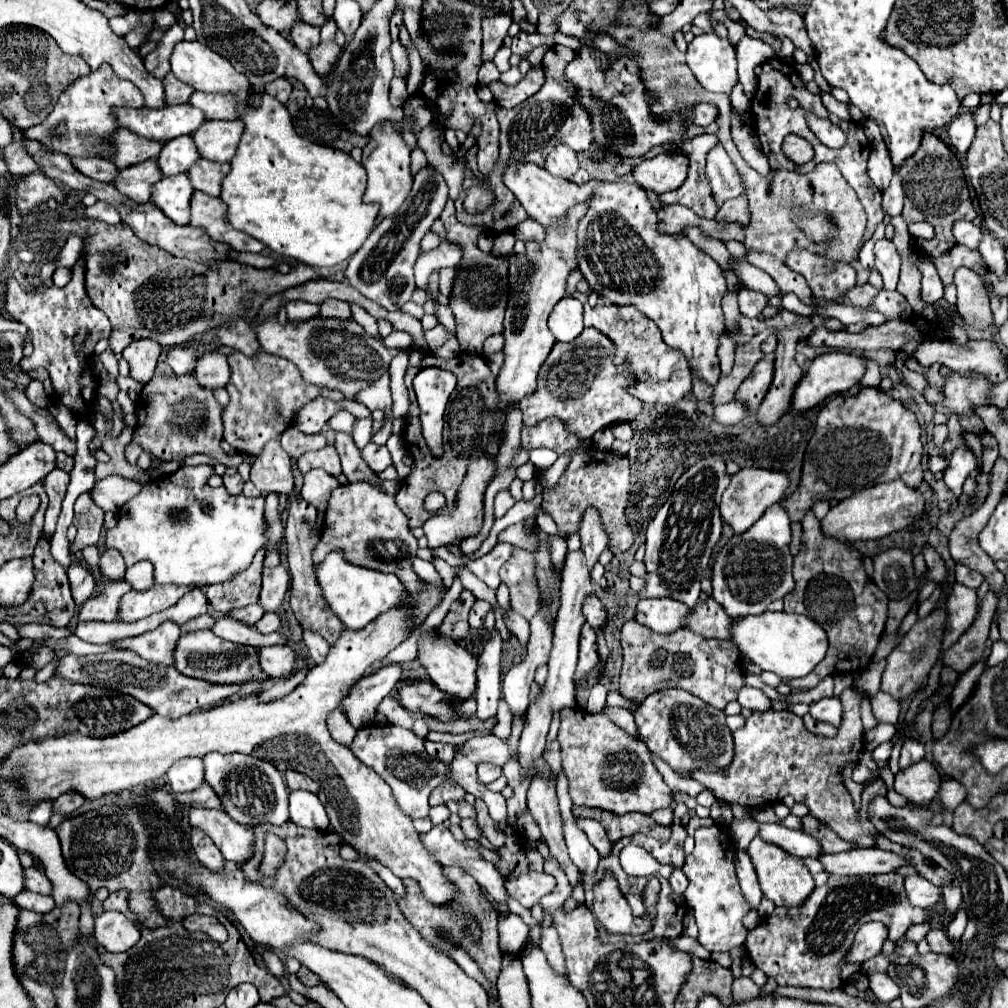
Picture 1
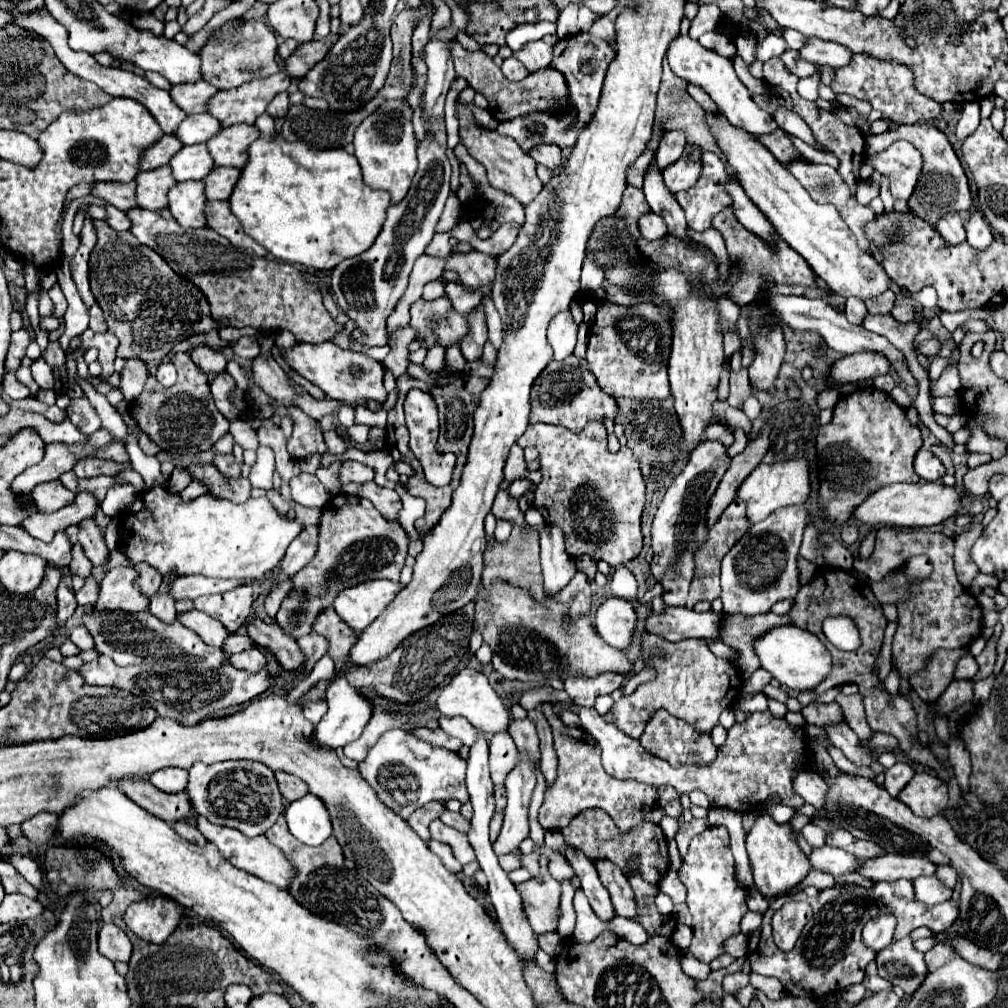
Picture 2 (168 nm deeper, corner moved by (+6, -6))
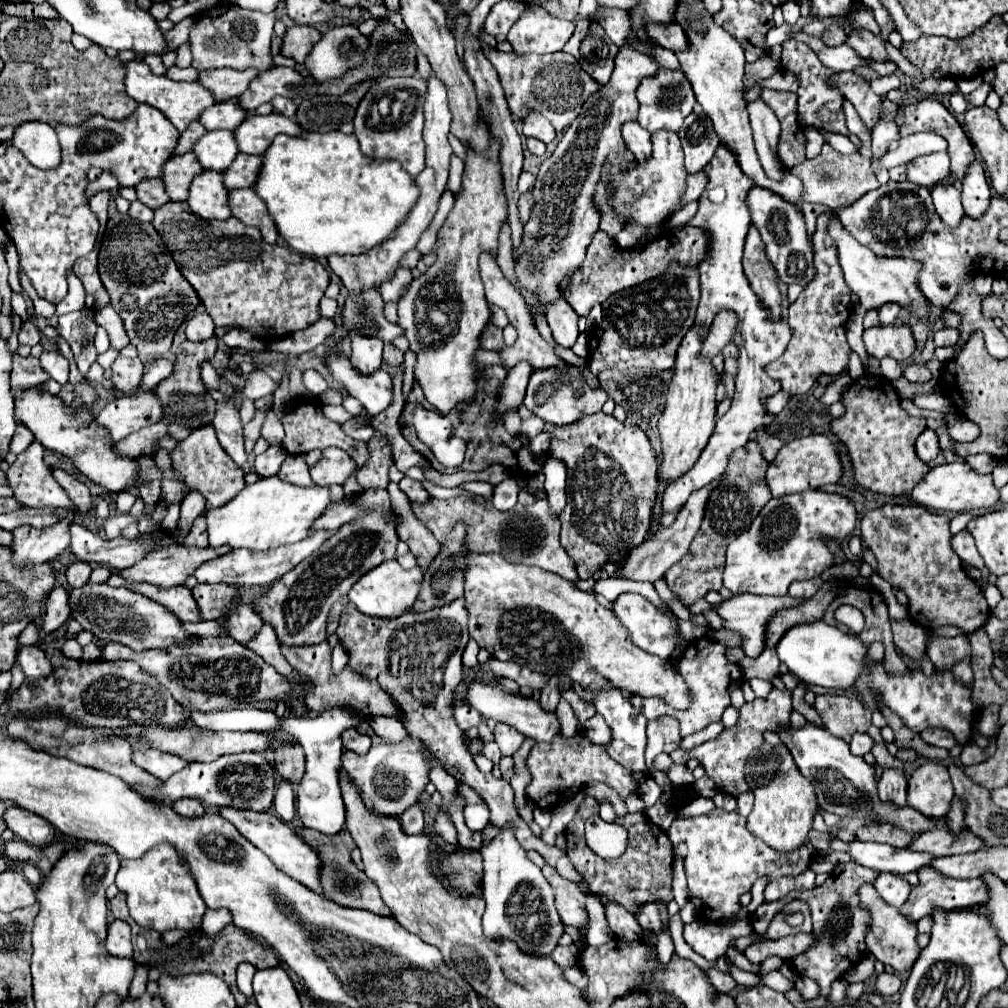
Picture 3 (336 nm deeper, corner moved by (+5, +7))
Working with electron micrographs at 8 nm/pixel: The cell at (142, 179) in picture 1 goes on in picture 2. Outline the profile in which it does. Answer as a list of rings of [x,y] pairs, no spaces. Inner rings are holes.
[[[162,166],[150,172],[140,172],[136,200],[140,208],[146,210],[164,210],[168,206],[170,186],[176,186],[176,178],[170,176],[170,166]]]

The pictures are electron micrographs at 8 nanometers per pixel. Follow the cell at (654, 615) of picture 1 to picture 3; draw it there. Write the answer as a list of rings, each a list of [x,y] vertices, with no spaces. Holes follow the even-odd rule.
[[[735,595],[713,605],[713,611],[721,617],[723,629],[735,631],[743,637],[743,651],[747,657],[759,657],[763,649],[763,621],[775,613],[775,609],[785,609],[787,605],[799,605],[803,599],[785,597],[759,597],[759,595]]]

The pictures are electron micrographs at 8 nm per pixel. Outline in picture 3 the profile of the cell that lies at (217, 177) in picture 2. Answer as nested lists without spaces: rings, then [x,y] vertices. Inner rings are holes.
[[[239,153],[235,161],[223,171],[223,185],[227,189],[239,187],[253,187],[255,171],[259,171],[261,155],[243,155]]]

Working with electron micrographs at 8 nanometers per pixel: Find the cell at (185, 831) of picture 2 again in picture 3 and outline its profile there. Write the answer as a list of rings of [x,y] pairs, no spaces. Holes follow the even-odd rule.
[[[177,799],[173,803],[173,811],[179,813],[181,817],[203,817],[205,807],[197,799]]]

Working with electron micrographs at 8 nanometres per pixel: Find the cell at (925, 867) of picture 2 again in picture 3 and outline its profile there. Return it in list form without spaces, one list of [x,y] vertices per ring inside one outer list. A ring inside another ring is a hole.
[[[939,825],[939,829],[933,829],[931,833],[921,833],[915,837],[907,849],[929,853],[931,857],[947,857],[947,855],[959,855],[959,853],[971,853],[983,847],[983,841],[977,837],[971,837],[971,831],[965,829],[959,837],[951,835],[947,825]]]

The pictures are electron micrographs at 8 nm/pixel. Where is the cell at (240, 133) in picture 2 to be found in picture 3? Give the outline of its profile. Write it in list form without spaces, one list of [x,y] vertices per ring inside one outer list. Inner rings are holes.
[[[281,113],[269,115],[249,115],[243,123],[239,123],[233,131],[237,149],[247,155],[261,155],[267,145],[271,145],[273,137],[279,133],[299,135],[299,125],[293,119],[283,117]]]

